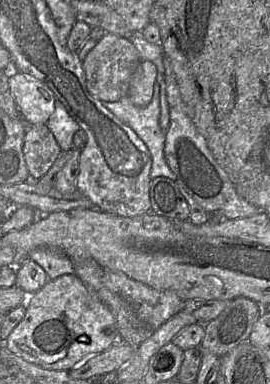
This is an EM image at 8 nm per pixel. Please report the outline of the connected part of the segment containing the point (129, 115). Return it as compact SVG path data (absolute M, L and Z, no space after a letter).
M155 82L152 99L150 103L144 108L136 107L127 96L123 97L122 99L116 102L102 102L102 103L120 121L128 125L148 148L152 159L150 171L151 179L154 179L156 177L166 177L176 181L176 175L172 172L172 170L168 166L164 156L165 131L163 131L159 125L160 93L161 93L161 84L158 86Z

